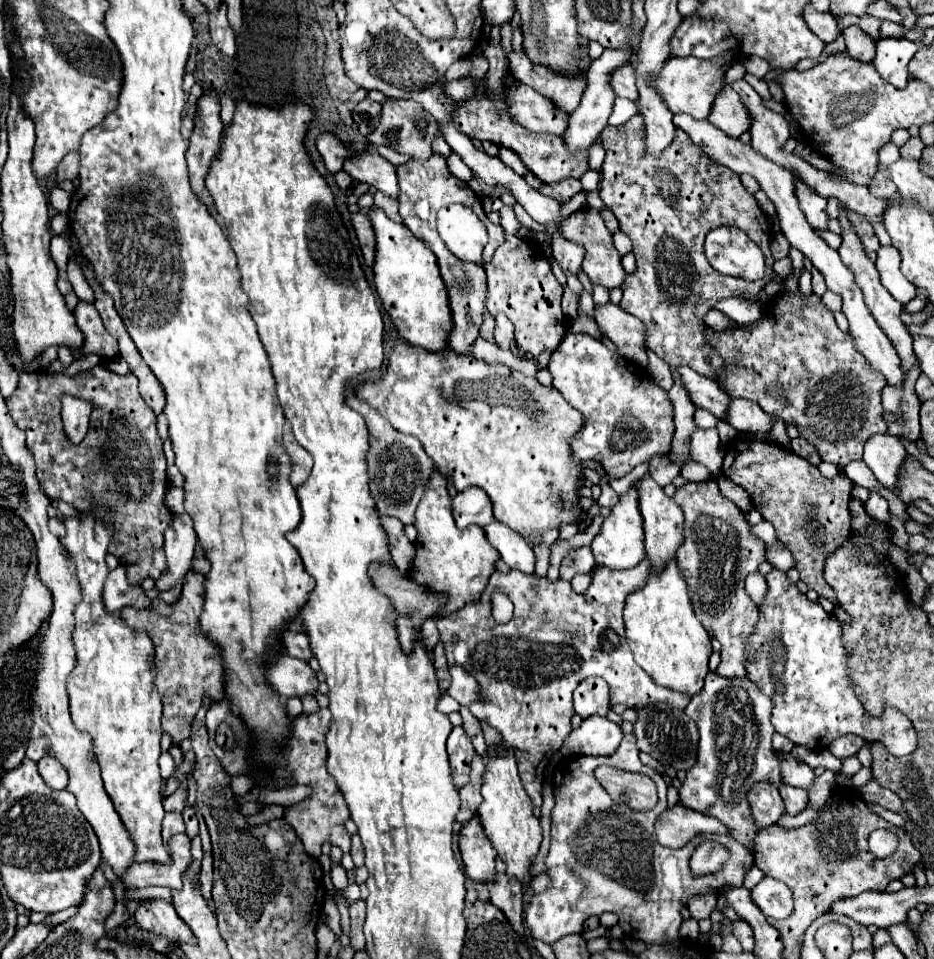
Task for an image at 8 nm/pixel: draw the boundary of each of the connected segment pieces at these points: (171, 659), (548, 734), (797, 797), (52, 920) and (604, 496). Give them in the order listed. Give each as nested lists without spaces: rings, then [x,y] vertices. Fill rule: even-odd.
[[[189,572],[183,584],[183,592],[181,598],[175,604],[165,604],[163,600],[155,598],[153,606],[147,610],[139,610],[135,606],[125,606],[121,610],[121,618],[123,622],[137,630],[137,632],[147,632],[151,642],[153,642],[153,668],[155,668],[155,688],[161,694],[161,702],[163,702],[163,730],[167,734],[171,734],[173,742],[181,744],[185,738],[189,738],[191,732],[191,722],[197,714],[197,710],[203,704],[203,698],[209,698],[211,702],[219,702],[223,700],[223,666],[221,666],[221,654],[215,648],[213,642],[207,642],[207,638],[201,634],[199,630],[199,616],[203,610],[203,574],[195,574]]]
[[[647,560],[625,570],[595,566],[591,586],[583,594],[575,594],[565,580],[551,582],[547,578],[527,576],[517,570],[509,574],[495,572],[479,602],[467,604],[461,610],[437,620],[439,636],[445,632],[445,638],[441,636],[441,640],[449,666],[459,664],[453,658],[457,640],[467,640],[467,660],[459,666],[477,678],[485,698],[489,698],[483,702],[473,702],[469,710],[475,718],[499,730],[503,736],[503,746],[513,750],[521,784],[533,806],[541,806],[545,766],[571,732],[571,716],[575,714],[573,692],[583,678],[603,678],[611,688],[613,706],[625,704],[633,708],[667,702],[683,710],[689,704],[689,696],[657,686],[649,674],[637,666],[625,640],[625,598],[629,592],[641,590],[647,578]],[[495,590],[503,590],[515,606],[515,616],[507,624],[497,624],[491,616],[491,596]]]
[[[781,782],[779,792],[781,792],[781,798],[785,802],[787,814],[799,814],[801,810],[805,810],[805,806],[807,806],[807,792],[805,790]]]
[[[79,905],[77,906],[71,906],[65,910],[62,910],[60,912],[57,912],[52,915],[48,915],[44,922],[46,924],[51,925],[52,927],[57,926],[65,921],[67,921],[69,918],[73,917],[79,909]]]
[[[603,468],[601,470],[597,470],[597,474],[599,474],[599,486],[601,486],[601,496],[599,496],[599,506],[615,506],[617,504],[617,494],[613,492],[613,488],[609,486],[609,482],[607,482],[607,474],[603,472]]]

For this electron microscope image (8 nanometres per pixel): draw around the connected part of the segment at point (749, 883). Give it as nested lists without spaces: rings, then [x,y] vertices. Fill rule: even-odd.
[[[753,865],[746,873],[743,881],[743,886],[747,889],[752,890],[763,878],[763,872]]]

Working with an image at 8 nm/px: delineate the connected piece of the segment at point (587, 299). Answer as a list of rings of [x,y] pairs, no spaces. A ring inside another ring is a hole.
[[[583,292],[581,298],[579,298],[579,306],[577,306],[577,312],[579,314],[587,314],[589,318],[593,318],[595,310],[595,304],[593,304],[593,298],[589,292]]]

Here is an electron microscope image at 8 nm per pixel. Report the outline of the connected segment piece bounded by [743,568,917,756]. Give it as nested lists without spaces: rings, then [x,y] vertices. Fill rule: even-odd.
[[[773,568],[767,576],[767,594],[759,606],[759,622],[745,644],[747,678],[773,700],[771,722],[775,730],[795,744],[825,750],[843,734],[861,736],[865,742],[881,742],[893,756],[915,750],[915,730],[899,710],[885,710],[881,718],[867,714],[853,694],[847,674],[847,654],[841,642],[841,622],[819,604],[807,600],[785,576]]]

